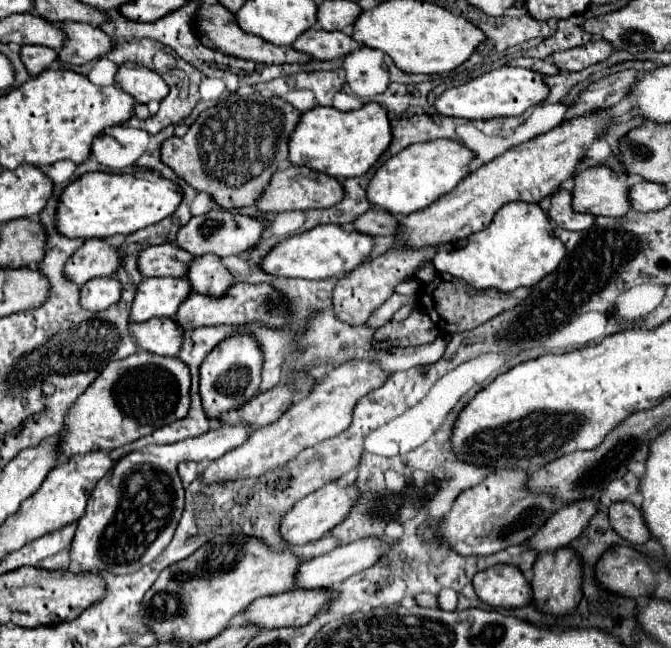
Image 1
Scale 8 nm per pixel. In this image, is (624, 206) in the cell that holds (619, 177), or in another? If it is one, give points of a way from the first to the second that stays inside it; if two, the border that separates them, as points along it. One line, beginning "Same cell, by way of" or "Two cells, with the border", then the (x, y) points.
Same cell, by way of (618, 192)

